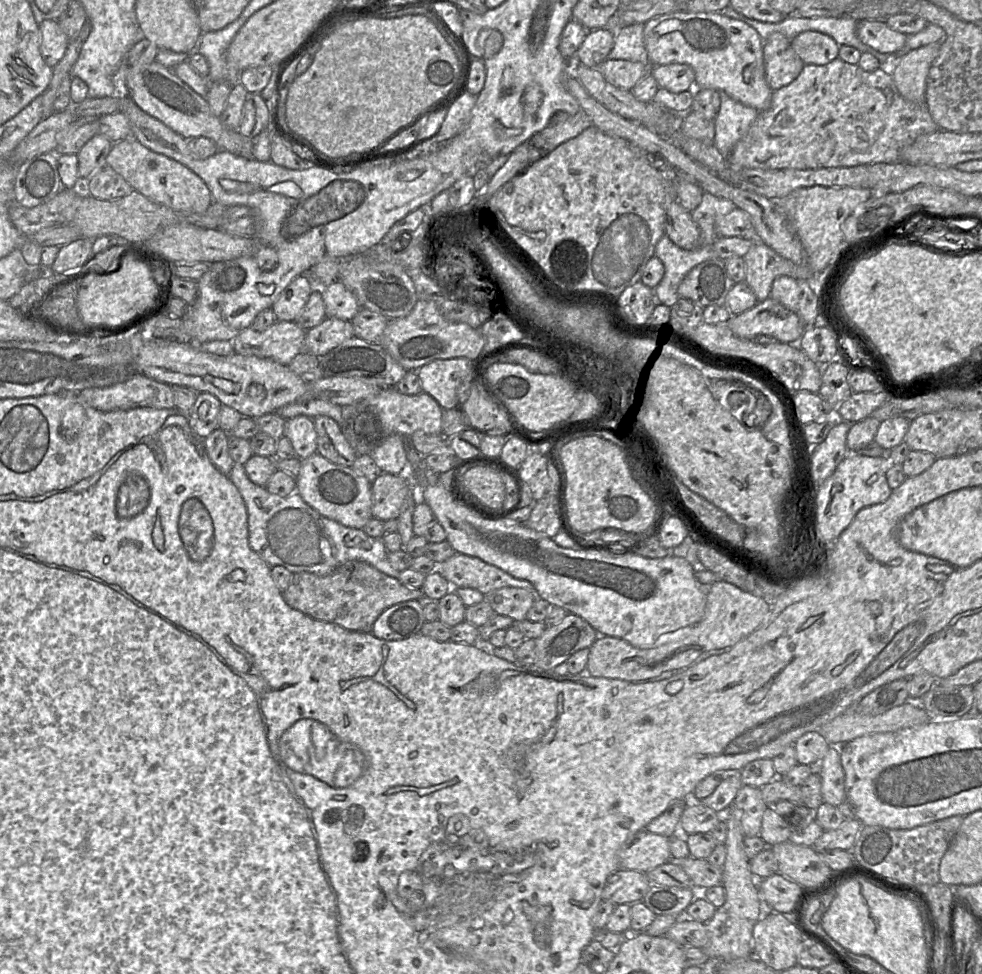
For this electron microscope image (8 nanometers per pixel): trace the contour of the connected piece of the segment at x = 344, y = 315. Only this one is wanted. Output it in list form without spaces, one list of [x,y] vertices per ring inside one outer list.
[[[339,280],[321,286],[326,317],[351,321],[361,306],[354,294]]]

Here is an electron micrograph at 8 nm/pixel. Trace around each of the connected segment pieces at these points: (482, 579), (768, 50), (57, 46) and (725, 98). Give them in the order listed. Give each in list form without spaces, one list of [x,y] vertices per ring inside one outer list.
[[[455,553],[437,564],[437,571],[450,583],[451,589],[473,588],[486,595],[493,590],[511,586],[526,589],[536,595],[529,581],[515,578],[497,566],[463,553]]]
[[[779,32],[765,40],[763,56],[765,78],[773,91],[794,81],[805,66],[791,47],[791,40]]]
[[[48,17],[39,24],[39,29],[41,34],[41,56],[53,68],[64,56],[70,39],[63,32],[58,21]]]
[[[720,91],[720,110],[714,120],[714,144],[726,159],[734,146],[748,132],[759,112]]]

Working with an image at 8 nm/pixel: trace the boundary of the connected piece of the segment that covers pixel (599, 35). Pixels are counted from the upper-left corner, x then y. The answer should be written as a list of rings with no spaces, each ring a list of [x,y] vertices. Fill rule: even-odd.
[[[610,28],[590,30],[575,54],[579,63],[598,68],[611,52],[615,34]]]

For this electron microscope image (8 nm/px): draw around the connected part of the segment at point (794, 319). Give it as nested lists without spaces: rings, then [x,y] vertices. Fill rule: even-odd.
[[[770,297],[742,314],[731,316],[726,324],[742,339],[767,335],[787,344],[797,344],[806,329],[796,313]]]

